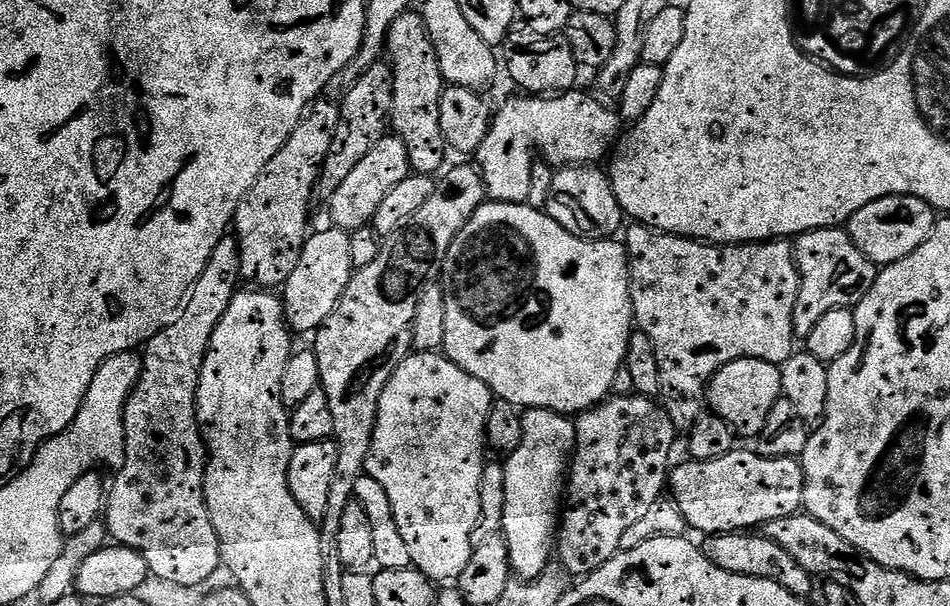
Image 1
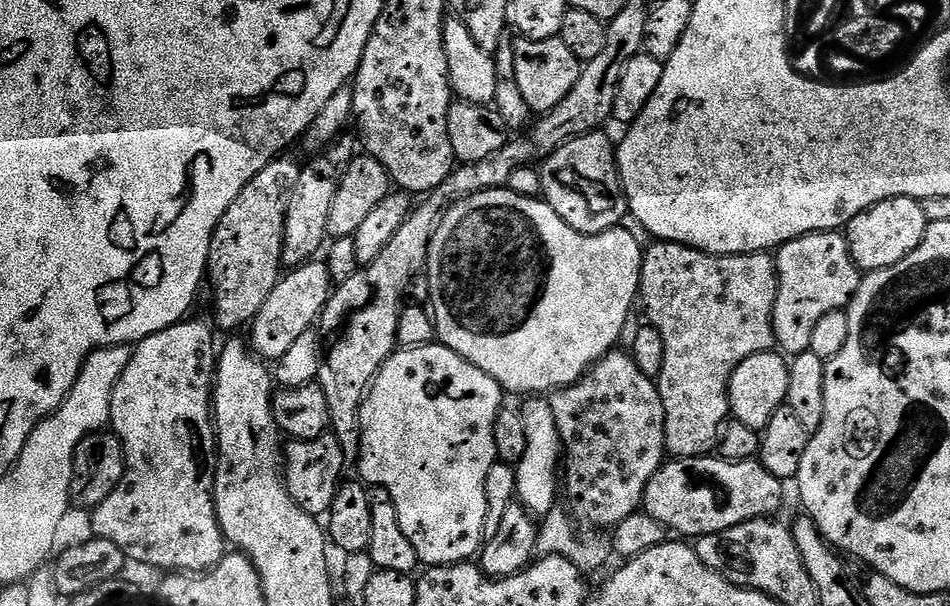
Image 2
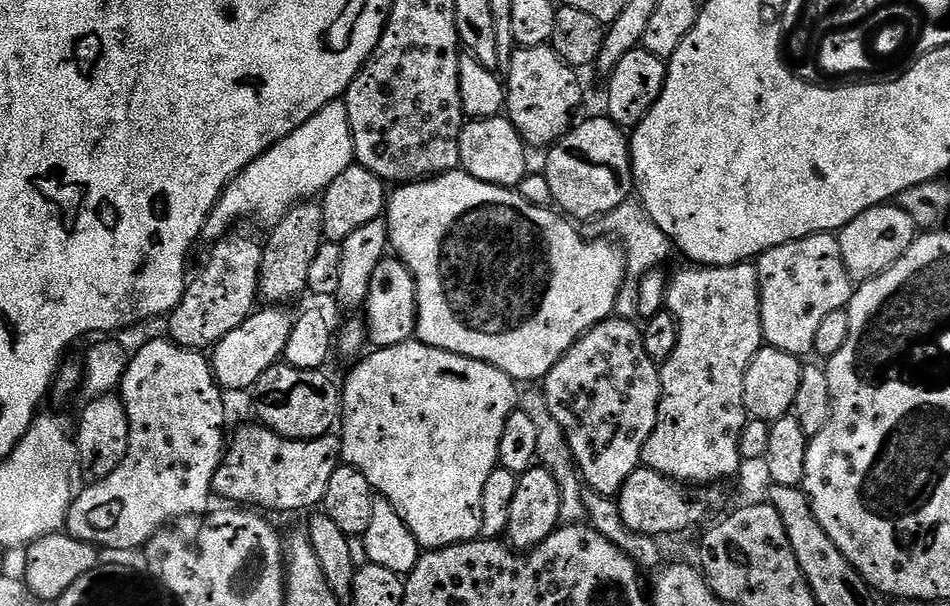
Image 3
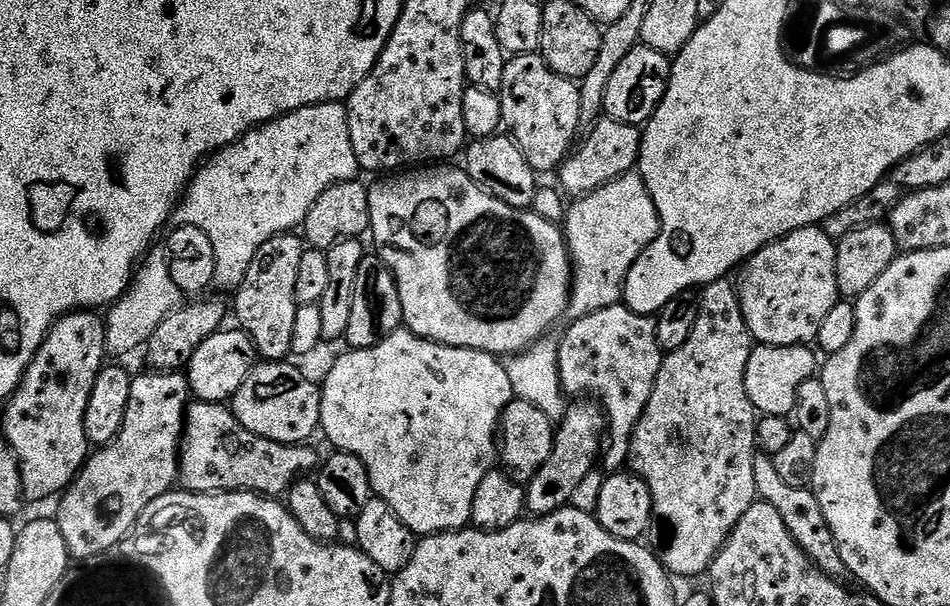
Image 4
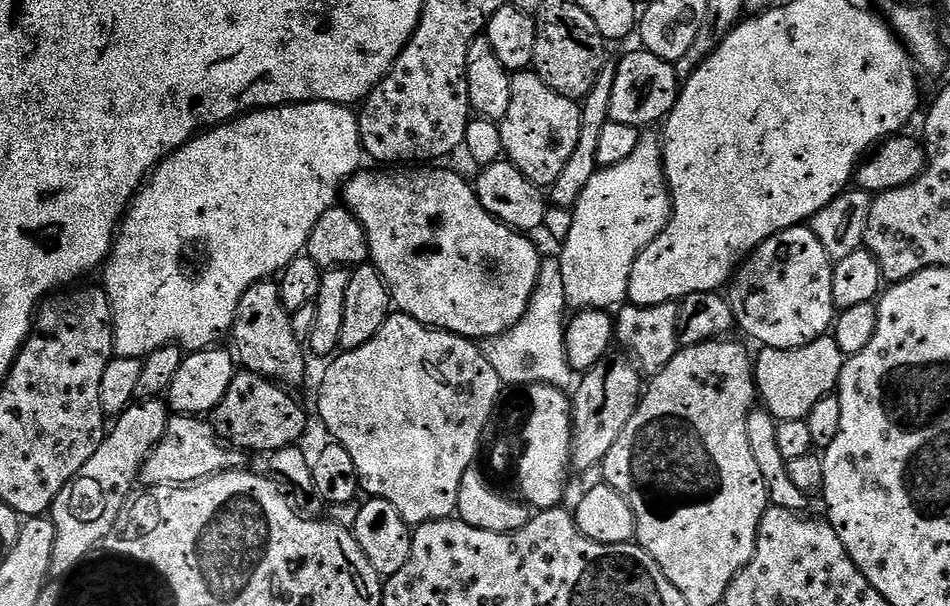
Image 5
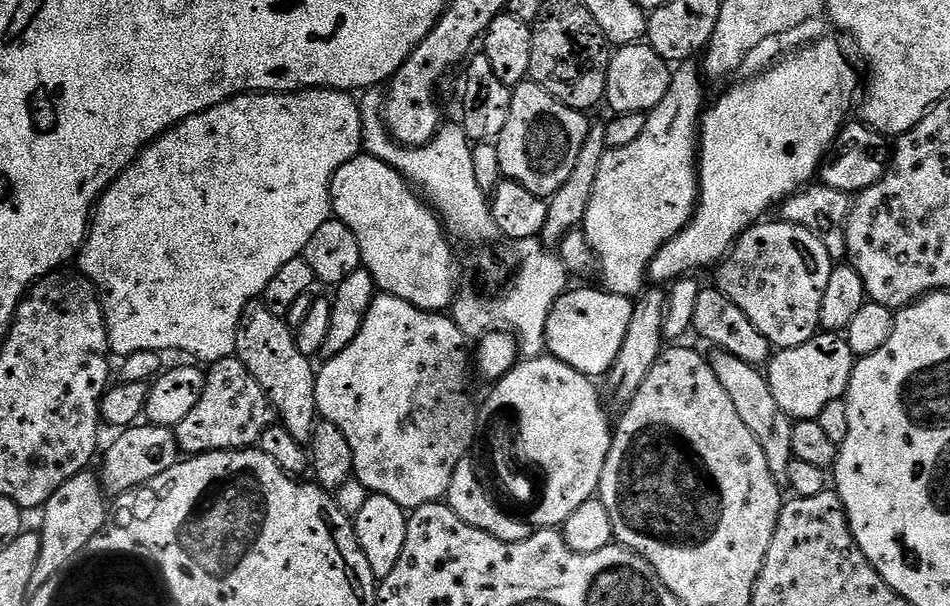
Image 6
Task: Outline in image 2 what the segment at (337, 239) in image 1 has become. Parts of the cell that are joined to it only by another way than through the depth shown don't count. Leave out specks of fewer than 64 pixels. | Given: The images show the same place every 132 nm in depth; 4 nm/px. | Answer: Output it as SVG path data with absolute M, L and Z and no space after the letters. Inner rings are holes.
M319 259L308 261L300 267L291 269L266 298L266 306L250 325L252 331L251 347L257 356L265 362L275 362L294 346L294 342L301 334L306 334L319 321L320 313L328 305L328 298L334 285L328 273L327 263Z

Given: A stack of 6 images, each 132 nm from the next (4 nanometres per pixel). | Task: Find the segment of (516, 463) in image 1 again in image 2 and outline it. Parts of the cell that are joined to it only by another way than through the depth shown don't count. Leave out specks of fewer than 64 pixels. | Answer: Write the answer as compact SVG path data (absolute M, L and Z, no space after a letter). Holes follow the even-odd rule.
M532 398L525 408L522 408L522 415L524 418L524 425L526 426L526 454L522 454L519 464L515 465L516 470L516 495L518 497L519 503L523 504L529 512L532 513L533 517L543 518L553 507L557 505L558 500L556 500L556 476L558 480L558 473L562 468L562 445L560 442L560 435L558 434L558 426L554 422L554 410L552 409L551 403L544 398Z

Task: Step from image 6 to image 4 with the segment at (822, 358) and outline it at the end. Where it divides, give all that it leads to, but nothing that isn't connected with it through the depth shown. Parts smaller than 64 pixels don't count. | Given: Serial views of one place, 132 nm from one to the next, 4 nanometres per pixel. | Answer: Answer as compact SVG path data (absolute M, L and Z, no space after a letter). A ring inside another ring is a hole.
M756 344L753 347L750 362L746 362L746 394L750 394L750 402L761 417L791 417L795 413L798 390L818 372L817 353L815 351L812 353L812 350L803 344L798 346Z

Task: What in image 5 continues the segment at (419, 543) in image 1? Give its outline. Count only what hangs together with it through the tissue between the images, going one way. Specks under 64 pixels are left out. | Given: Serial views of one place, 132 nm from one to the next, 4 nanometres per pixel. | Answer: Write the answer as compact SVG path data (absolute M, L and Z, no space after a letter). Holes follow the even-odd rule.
M396 310L388 315L382 330L378 330L378 334L374 334L374 338L366 342L366 346L358 346L349 352L341 351L332 362L325 370L324 381L320 384L320 420L328 427L328 432L332 435L329 437L346 450L350 450L350 458L354 458L354 466L360 475L361 493L390 502L390 506L394 506L394 510L398 510L398 514L402 514L402 518L410 526L425 524L431 520L449 519L458 506L458 486L462 486L462 474L466 474L466 470L477 463L484 427L488 425L488 420L496 409L496 401L502 395L500 379L494 372L494 366L490 366L490 362L485 358L483 347L465 336L444 332L440 328L430 328Z

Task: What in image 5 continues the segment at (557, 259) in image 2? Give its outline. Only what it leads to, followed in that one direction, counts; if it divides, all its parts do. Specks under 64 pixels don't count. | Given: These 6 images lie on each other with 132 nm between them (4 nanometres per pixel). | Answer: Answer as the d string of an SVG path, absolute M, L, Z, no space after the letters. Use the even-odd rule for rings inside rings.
M412 166L409 172L396 172L400 170L380 170L384 172L365 172L360 170L355 175L349 177L342 185L342 204L348 208L362 222L366 230L368 239L368 251L371 263L382 274L382 278L387 282L388 289L392 295L393 305L399 311L404 312L410 318L428 325L430 328L440 328L444 332L453 332L459 336L465 336L468 340L483 342L491 336L501 336L506 330L510 330L526 314L530 306L530 298L534 294L536 284L540 281L540 265L542 255L536 249L536 244L532 241L531 235L518 232L511 228L509 224L503 224L500 220L495 220L482 206L482 202L476 196L475 187L468 184L456 172L451 172L444 166Z

